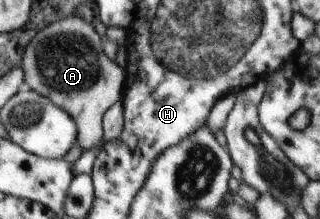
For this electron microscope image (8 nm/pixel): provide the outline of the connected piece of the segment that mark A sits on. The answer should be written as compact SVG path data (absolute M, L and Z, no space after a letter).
M67 17L51 22L43 30L39 30L35 36L31 36L29 42L25 42L22 69L25 83L35 92L49 97L53 104L62 108L75 121L78 128L76 142L80 144L83 151L95 150L95 148L99 150L104 135L102 118L109 107L124 95L126 72L106 55L103 40L95 32L93 25L80 17Z

